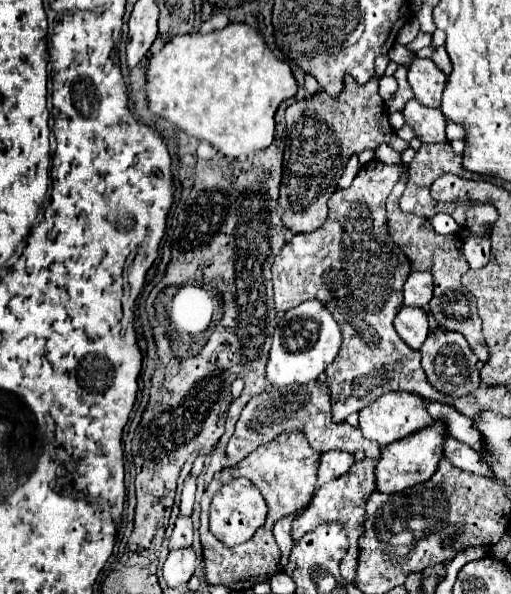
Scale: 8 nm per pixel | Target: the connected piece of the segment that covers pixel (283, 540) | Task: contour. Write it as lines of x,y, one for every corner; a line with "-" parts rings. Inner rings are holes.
299,514
281,518
281,520
275,524
275,528
273,528
275,540
277,540
279,548
281,548
279,568
285,568
285,566
287,566
287,560
289,560
289,554
291,554
291,548
293,548
293,540
291,540
291,524
293,524
293,520
295,520
297,516
299,516

